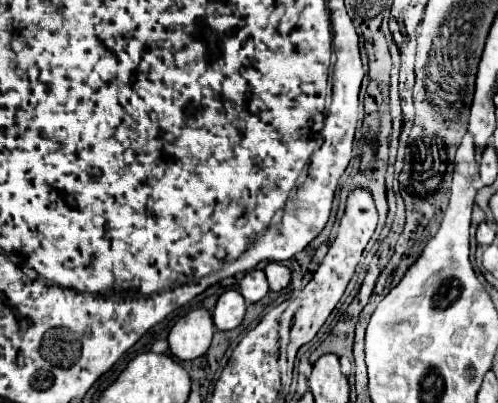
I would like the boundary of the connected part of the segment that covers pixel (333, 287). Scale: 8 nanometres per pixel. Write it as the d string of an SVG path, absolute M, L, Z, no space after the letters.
M363 186L349 190L347 200L345 200L345 214L339 222L337 236L331 242L329 252L323 258L323 262L319 264L311 282L301 290L303 302L301 302L301 308L293 320L293 354L297 354L297 350L303 344L307 344L315 338L319 328L325 324L327 316L333 312L333 308L341 300L341 296L343 296L343 292L345 292L345 288L347 288L347 284L349 284L359 260L361 260L361 252L375 232L375 226L377 226L377 208L375 208L371 190L363 188Z

